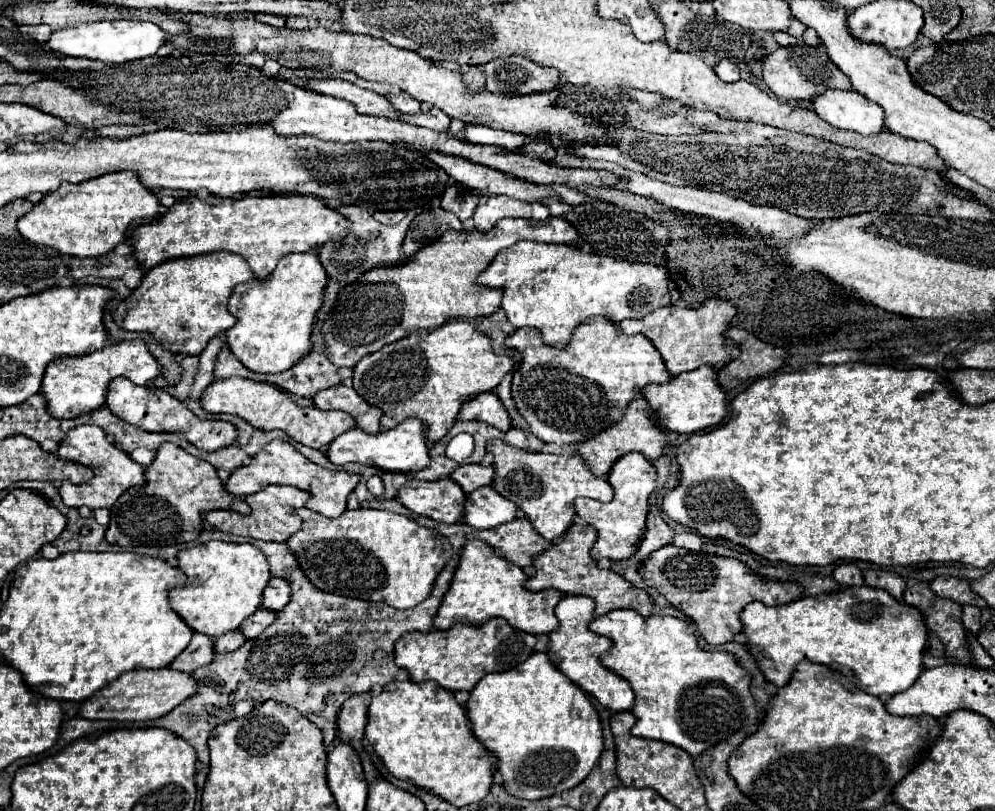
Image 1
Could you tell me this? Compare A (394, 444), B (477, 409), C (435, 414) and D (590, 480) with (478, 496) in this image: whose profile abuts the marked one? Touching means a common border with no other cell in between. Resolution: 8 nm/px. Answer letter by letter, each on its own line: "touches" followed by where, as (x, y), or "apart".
A: apart
B: apart
C: apart
D: touches (506, 497)

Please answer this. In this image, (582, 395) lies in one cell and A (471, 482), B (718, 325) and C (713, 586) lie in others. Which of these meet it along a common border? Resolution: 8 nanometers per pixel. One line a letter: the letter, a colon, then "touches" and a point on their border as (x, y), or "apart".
A: apart
B: touches (652, 343)
C: apart

